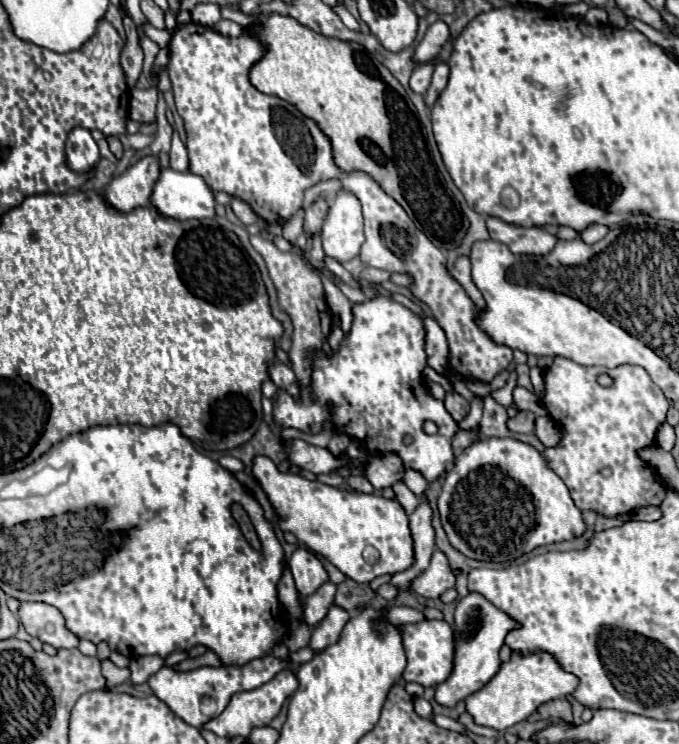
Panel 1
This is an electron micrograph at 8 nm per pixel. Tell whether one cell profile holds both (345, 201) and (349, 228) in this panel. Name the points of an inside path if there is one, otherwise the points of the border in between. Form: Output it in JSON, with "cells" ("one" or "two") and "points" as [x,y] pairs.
{"cells":"one","points":[[350,215]]}

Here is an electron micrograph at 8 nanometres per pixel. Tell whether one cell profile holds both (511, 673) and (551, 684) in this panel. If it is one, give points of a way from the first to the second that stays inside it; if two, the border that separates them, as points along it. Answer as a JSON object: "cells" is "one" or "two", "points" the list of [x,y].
{"cells":"one","points":[[539,682]]}

